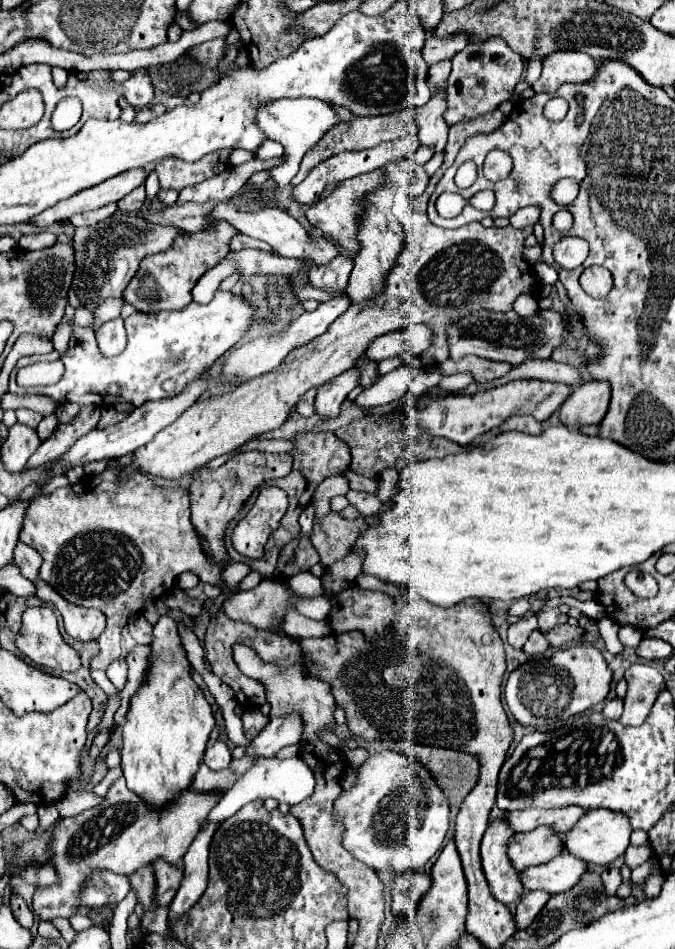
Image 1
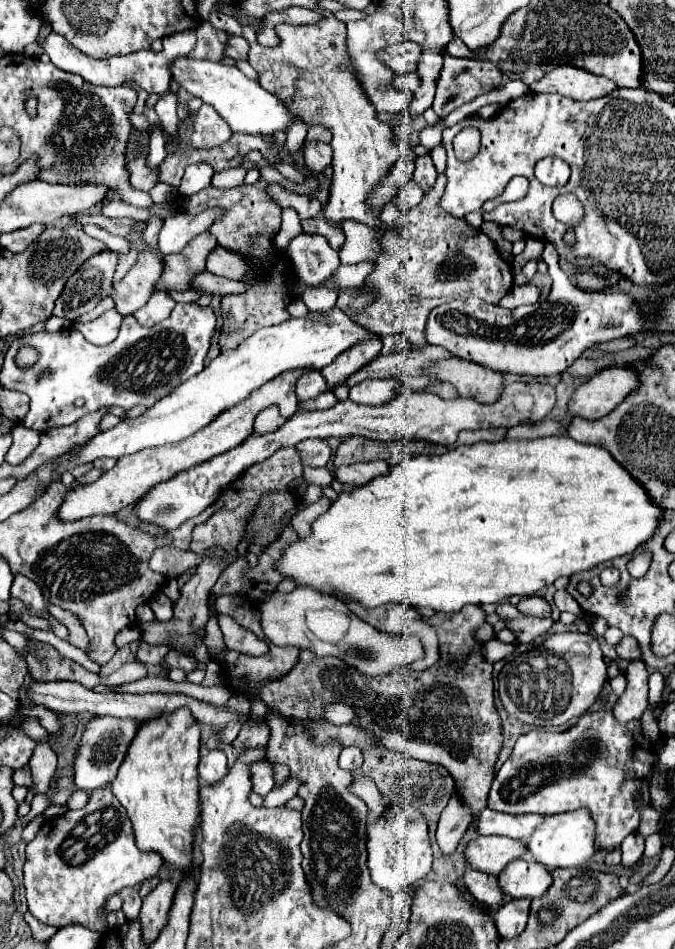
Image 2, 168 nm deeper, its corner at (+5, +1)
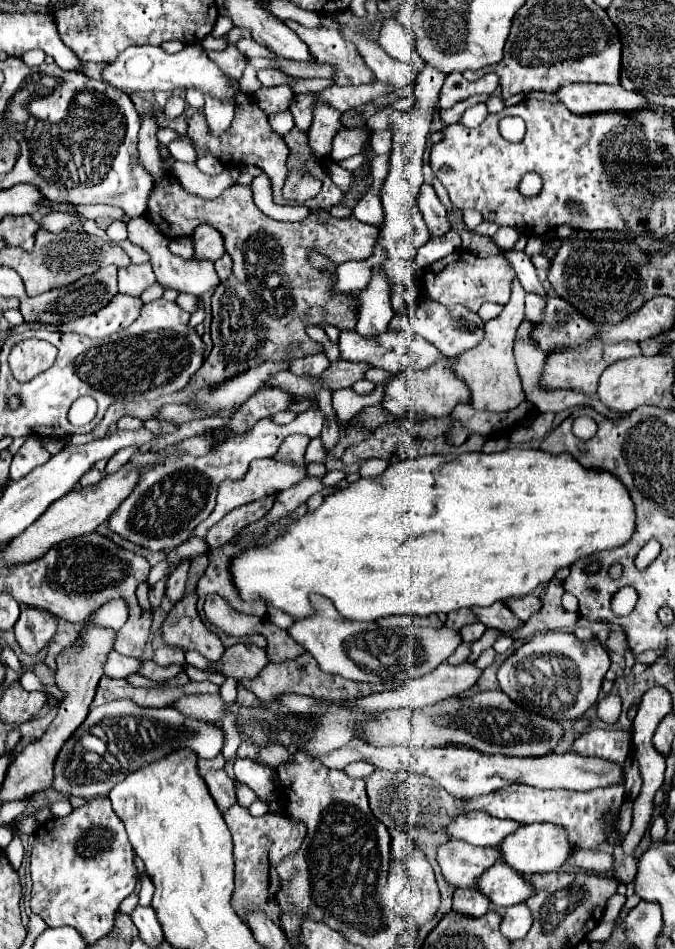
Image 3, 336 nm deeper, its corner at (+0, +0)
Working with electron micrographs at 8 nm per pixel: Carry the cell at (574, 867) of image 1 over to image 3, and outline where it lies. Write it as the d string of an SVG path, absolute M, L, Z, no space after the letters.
M500 863L486 869L474 881L472 889L484 893L498 907L510 907L522 903L528 899L528 893L532 893L532 885L528 885L528 881L520 877L520 873L512 873L508 865L500 865Z

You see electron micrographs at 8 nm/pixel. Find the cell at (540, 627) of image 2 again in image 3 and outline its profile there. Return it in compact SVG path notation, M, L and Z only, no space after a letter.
M494 603L490 607L472 607L472 613L480 623L484 623L488 629L500 629L500 631L512 631L514 627L522 625L520 619L514 617L514 613L502 603Z

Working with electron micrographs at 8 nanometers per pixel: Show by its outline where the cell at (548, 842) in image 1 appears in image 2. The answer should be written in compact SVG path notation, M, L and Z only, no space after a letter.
M479 836L477 840L471 840L467 844L463 854L469 858L469 864L473 868L497 876L511 860L523 858L527 852L529 850L523 840L511 840L503 836Z

